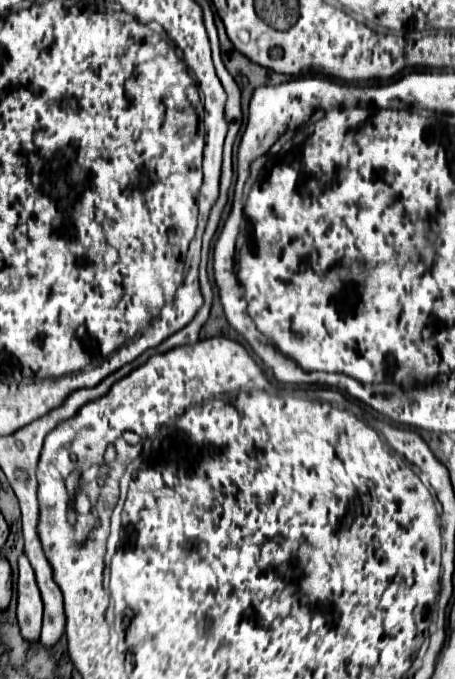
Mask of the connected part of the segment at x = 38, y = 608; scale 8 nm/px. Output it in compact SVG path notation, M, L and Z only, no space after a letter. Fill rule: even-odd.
M22 554L18 560L18 626L20 634L24 634L24 640L32 644L32 640L40 638L42 628L42 598L40 590L36 586L34 570L28 562L28 558Z

